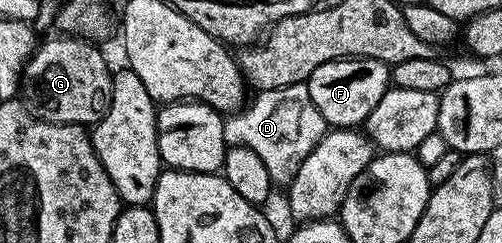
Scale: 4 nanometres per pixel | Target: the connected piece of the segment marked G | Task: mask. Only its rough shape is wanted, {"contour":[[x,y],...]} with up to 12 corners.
{"contour":[[44,39],[19,94],[45,122],[96,124],[113,74],[92,41]]}

